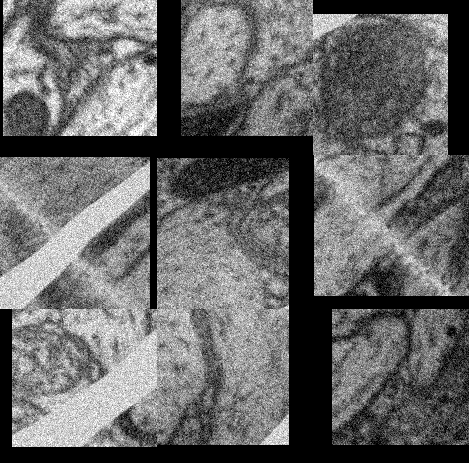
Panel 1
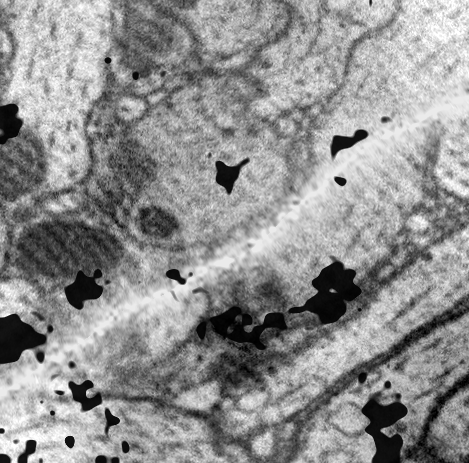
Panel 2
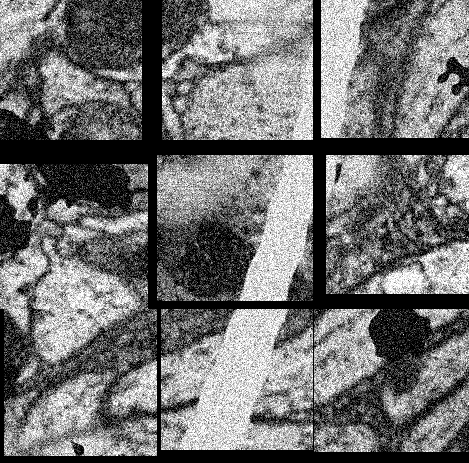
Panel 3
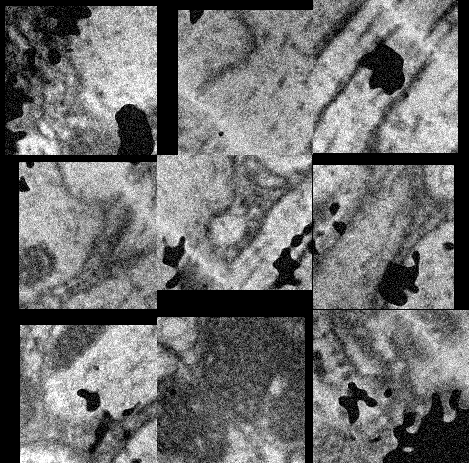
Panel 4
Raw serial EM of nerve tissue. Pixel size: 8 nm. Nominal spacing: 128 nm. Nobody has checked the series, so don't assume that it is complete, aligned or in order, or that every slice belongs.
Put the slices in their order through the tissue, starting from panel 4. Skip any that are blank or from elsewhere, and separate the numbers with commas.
4, 2, 1, 3

